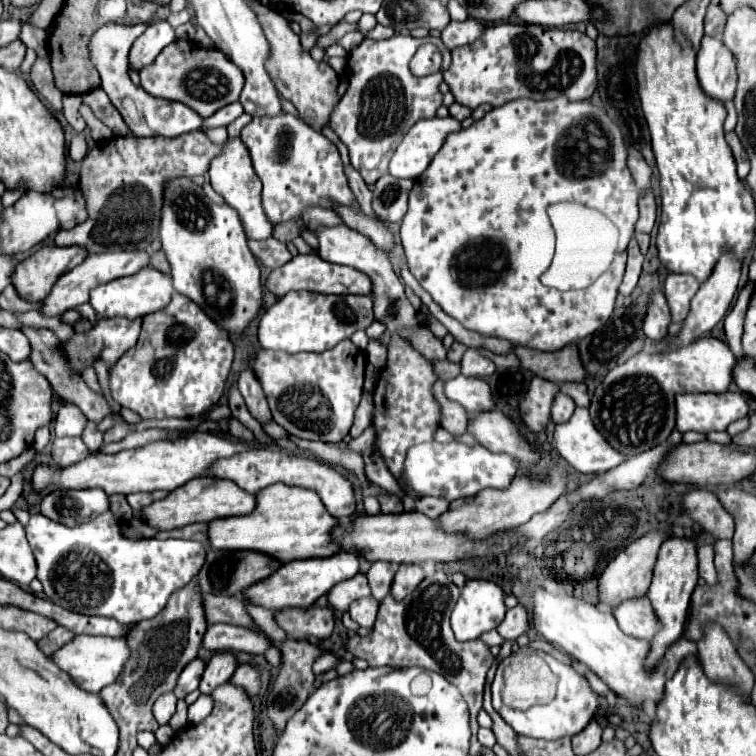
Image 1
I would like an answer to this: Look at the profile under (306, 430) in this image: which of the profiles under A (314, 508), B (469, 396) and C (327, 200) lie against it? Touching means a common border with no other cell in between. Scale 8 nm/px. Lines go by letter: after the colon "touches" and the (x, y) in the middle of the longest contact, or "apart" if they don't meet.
A: apart
B: apart
C: apart

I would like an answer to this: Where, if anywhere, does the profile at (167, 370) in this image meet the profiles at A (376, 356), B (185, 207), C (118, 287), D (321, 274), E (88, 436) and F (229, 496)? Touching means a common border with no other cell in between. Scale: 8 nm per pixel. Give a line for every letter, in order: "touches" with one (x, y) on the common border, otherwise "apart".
A: apart
B: touches (204, 313)
C: touches (161, 307)
D: apart
E: apart
F: apart

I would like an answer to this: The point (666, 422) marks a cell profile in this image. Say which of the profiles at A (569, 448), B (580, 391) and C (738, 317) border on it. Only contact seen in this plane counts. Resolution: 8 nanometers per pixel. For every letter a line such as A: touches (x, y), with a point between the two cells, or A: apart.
A: touches (602, 435)
B: touches (589, 399)
C: touches (730, 348)

